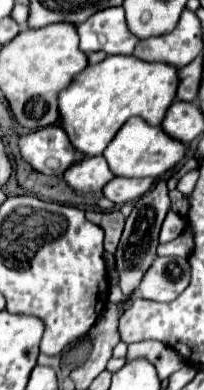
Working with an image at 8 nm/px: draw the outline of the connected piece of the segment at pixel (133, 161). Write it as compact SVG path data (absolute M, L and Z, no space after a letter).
M130 118L120 132L114 136L114 140L106 146L104 158L110 164L110 170L114 176L154 176L160 178L168 170L172 170L176 164L180 164L186 158L188 146L172 136L168 136L160 126L150 126L146 120Z

